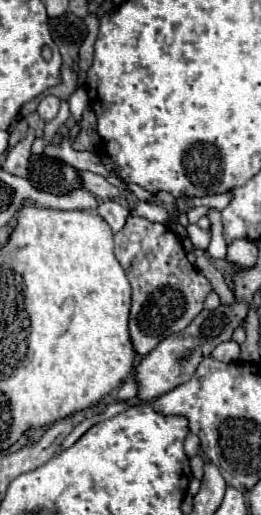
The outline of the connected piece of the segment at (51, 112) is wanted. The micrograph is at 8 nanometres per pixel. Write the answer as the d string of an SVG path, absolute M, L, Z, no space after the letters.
M45 96L41 102L39 102L39 106L37 106L37 112L39 112L39 116L45 120L45 122L49 122L49 120L53 120L55 116L57 116L57 112L59 112L59 98L57 96Z

